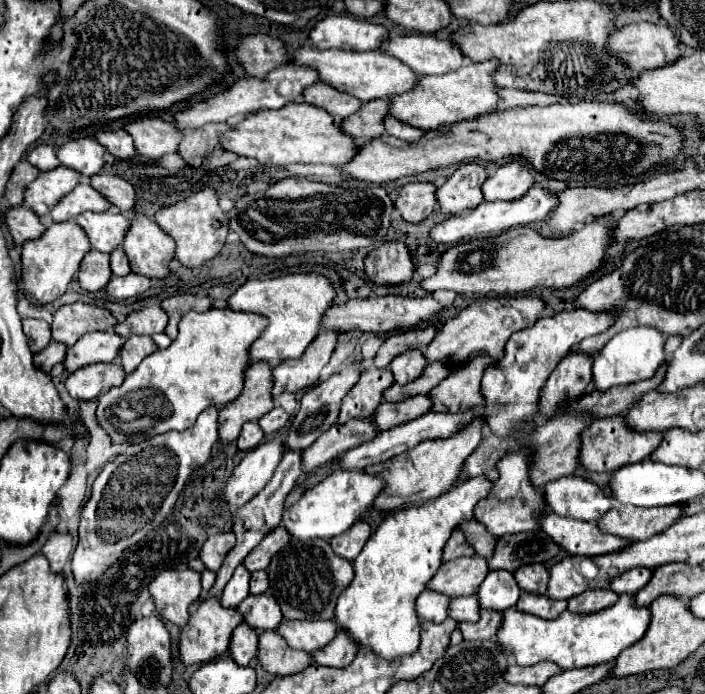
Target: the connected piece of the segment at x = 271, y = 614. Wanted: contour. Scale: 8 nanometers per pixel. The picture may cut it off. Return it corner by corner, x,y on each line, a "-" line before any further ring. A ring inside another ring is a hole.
250,594
246,600
240,602
238,610
244,614
244,622
252,624
252,628
256,628
258,632
276,630
284,620
278,602
272,600
272,596
268,594

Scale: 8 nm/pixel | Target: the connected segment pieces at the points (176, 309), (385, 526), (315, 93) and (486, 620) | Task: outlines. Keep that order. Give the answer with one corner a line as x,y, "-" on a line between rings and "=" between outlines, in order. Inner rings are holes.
182,294
182,296
172,296
172,298
166,298
162,302
162,310
168,314
168,326
166,326
166,334
170,338
174,338
178,334
178,320
194,310
194,312
206,312
210,308
212,300
210,298
196,298
196,296
190,296
190,294
=
484,476
468,478
454,486
450,492
430,500
424,506
410,506
402,508
388,518
382,520
378,530
368,538
364,550
354,560
354,580
350,586
340,594
336,604
336,620
338,626
348,630
348,634
360,644
370,646
378,656
392,660
392,656
406,656
416,652
420,644
420,618
416,614
416,598
426,590
426,584
432,580
436,570
442,564
444,544
448,542
450,534
460,522
474,518
474,506
492,490
492,482
=
320,82
320,84
314,84
312,88
308,88
308,92
304,92
304,100
310,102
312,106
324,108
328,114
336,116
338,120
352,116
364,104
360,98
346,94
342,90
336,90
326,82
=
482,610
482,618
478,622
458,624
464,640
490,640
496,636
498,626
500,626
500,612
488,612
488,610

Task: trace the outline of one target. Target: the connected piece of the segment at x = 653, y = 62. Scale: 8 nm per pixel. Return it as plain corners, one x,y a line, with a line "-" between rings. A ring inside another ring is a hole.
630,24
624,28
618,28
612,34
612,52
616,52
630,68
632,72
642,72
646,68
662,68
666,64
676,62
682,52
680,52
680,38
678,34
668,26
668,24

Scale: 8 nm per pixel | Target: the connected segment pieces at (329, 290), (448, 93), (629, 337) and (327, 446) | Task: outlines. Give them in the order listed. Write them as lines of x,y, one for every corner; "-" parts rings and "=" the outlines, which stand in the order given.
294,274
280,276
274,280
252,280
242,284
230,298
228,308
234,312
254,312
268,318
268,326
258,340
250,346
250,360
262,360
278,364
288,358
300,358
306,346
314,340
320,330
322,314
332,306
334,300
332,284
320,274
=
486,60
478,64
468,64
444,76
424,76
424,88
420,88
420,92
408,92
408,96
396,96
396,100
392,100
390,114
400,120
408,120
408,124
422,130
438,130
446,124
492,114
502,102
498,86
494,82
494,72
498,70
498,66
498,60
=
628,328
624,332
618,332
596,356
592,362
592,380
594,388
604,392
612,386
624,386
640,380
648,380
656,374
660,364
666,360
664,356
664,342
666,338
660,336
654,328
=
350,420
348,424
334,424
328,428
316,444
306,448
302,452
302,470
312,472
318,466
324,466
326,462
338,458
346,450
354,448
356,444
362,444
364,440
372,440
376,428
372,420

